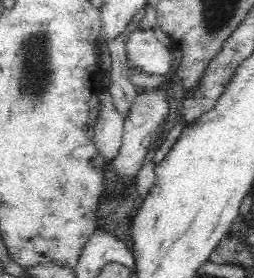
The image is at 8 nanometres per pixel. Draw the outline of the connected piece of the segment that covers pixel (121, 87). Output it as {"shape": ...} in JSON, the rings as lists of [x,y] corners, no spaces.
{"shape":[[[126,30],[113,40],[107,40],[103,44],[109,49],[111,56],[111,76],[112,84],[109,92],[113,95],[113,102],[117,110],[125,117],[132,99],[137,95],[137,91],[131,82],[130,70],[125,57],[125,44],[129,37]]]}

